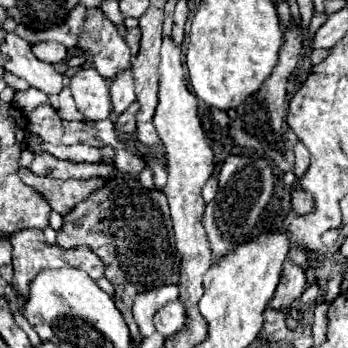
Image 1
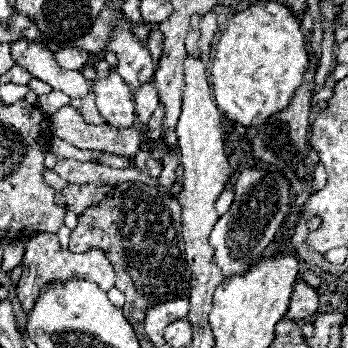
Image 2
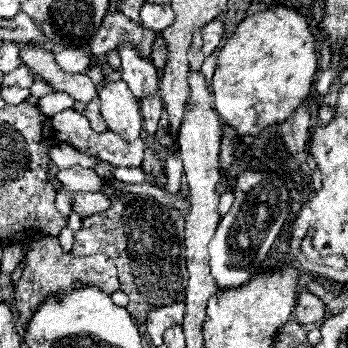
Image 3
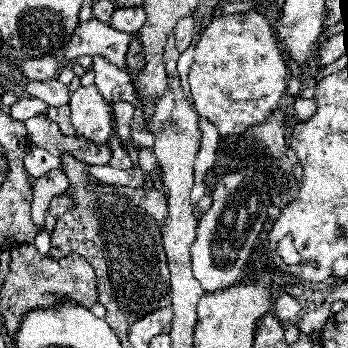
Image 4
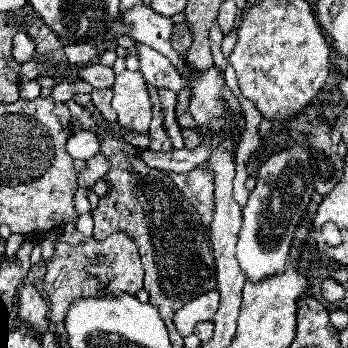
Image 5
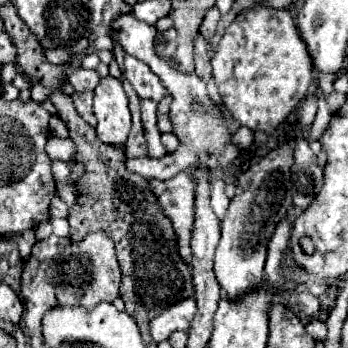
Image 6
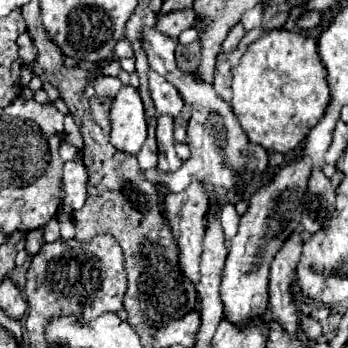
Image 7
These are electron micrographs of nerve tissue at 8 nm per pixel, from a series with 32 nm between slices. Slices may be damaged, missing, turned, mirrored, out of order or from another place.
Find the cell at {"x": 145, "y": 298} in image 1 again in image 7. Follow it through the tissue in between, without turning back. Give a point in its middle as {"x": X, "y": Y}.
{"x": 184, "y": 331}

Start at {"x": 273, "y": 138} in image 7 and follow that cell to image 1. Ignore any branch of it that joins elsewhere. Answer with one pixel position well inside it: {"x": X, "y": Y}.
{"x": 232, "y": 42}

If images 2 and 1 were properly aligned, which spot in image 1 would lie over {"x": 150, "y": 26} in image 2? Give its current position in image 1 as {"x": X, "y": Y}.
{"x": 129, "y": 23}

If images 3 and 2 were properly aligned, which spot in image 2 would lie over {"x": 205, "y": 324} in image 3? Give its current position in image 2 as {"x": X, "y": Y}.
{"x": 213, "y": 316}

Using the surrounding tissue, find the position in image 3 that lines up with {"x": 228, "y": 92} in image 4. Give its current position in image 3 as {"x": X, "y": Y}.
{"x": 252, "y": 93}

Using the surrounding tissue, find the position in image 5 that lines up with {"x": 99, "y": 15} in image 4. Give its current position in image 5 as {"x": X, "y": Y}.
{"x": 141, "y": 0}

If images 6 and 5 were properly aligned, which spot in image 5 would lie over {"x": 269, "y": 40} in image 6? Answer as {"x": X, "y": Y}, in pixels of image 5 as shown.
{"x": 286, "y": 30}

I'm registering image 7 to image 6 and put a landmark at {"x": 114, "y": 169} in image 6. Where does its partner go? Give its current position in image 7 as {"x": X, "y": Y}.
{"x": 126, "y": 178}

